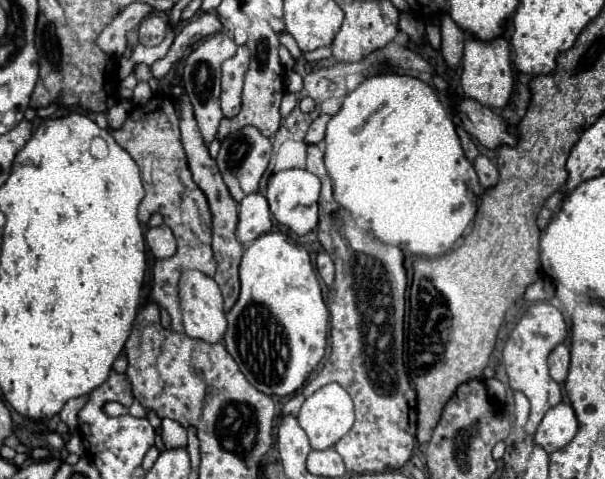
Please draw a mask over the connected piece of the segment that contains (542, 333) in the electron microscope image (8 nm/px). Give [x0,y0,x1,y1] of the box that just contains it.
[503,303,567,435]

